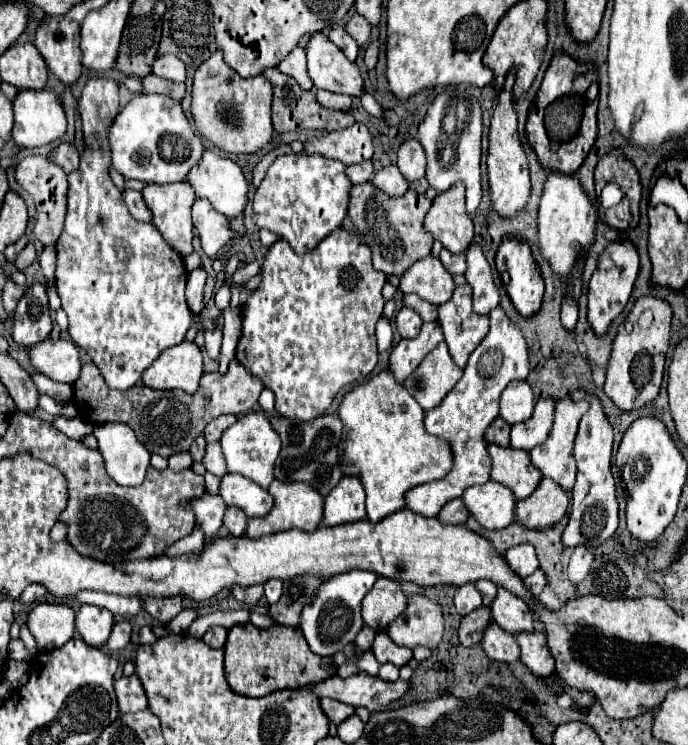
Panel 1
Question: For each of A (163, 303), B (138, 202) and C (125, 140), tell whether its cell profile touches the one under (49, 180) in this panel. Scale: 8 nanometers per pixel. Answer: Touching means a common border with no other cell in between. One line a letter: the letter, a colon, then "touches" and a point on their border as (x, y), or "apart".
A: touches (66, 208)
B: apart
C: apart

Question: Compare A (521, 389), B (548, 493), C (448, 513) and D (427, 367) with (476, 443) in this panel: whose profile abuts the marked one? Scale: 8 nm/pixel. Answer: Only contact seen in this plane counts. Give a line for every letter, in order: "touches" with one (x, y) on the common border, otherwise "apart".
A: touches (504, 389)
B: apart
C: touches (446, 503)
D: touches (447, 392)

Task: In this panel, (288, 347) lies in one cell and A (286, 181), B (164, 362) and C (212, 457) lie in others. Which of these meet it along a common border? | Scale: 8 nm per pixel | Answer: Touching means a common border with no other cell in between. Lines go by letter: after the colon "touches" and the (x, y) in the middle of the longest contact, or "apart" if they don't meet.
A: touches (309, 250)
B: apart
C: apart

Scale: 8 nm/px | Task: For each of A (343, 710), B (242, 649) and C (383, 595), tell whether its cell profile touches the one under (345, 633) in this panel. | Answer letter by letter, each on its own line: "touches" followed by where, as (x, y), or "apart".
A: apart
B: touches (308, 645)
C: touches (363, 598)

